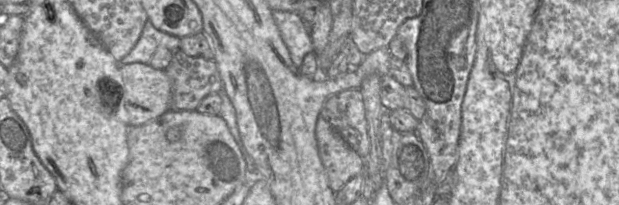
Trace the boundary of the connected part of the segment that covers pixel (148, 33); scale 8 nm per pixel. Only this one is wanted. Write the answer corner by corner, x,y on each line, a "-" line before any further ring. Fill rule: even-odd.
147,21
142,30
141,36
130,53
125,56
120,65
130,63
146,63
149,61
159,47
170,51
179,49
180,38
156,29
151,22

